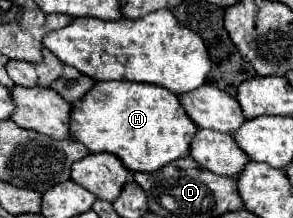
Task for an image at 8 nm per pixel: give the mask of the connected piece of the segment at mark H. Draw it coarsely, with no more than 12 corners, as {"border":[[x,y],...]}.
{"border":[[96,82],[70,136],[130,172],[188,156],[196,124],[160,86]]}

